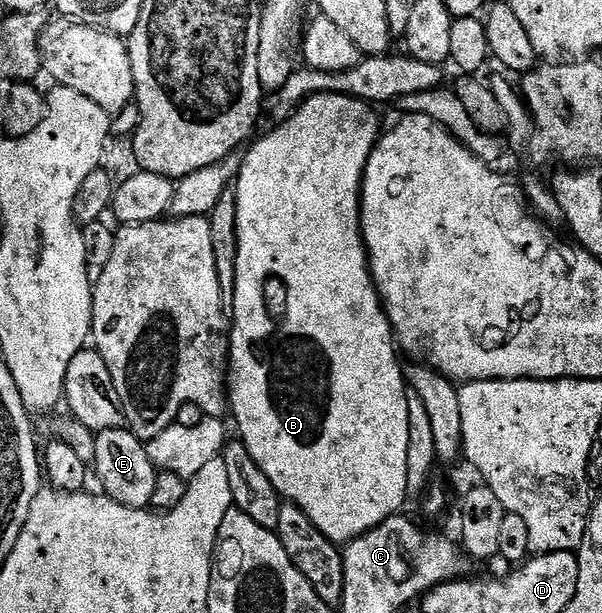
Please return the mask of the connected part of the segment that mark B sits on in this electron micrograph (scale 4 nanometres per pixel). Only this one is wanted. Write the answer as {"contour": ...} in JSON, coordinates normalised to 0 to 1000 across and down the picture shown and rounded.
{"contour":[[[515,155],[480,194],[458,204],[447,220],[435,222],[432,228],[427,225],[405,246],[405,268],[389,294],[395,334],[395,426],[389,491],[382,502],[375,607],[382,677],[392,682],[392,697],[399,701],[397,721],[415,732],[415,746],[422,746],[422,752],[429,752],[429,765],[449,778],[449,791],[455,791],[467,816],[495,824],[495,830],[502,830],[502,837],[508,837],[508,843],[528,856],[532,868],[560,889],[583,886],[596,873],[605,873],[659,838],[669,829],[664,825],[671,812],[681,808],[674,785],[674,739],[681,732],[681,667],[674,661],[679,633],[671,618],[661,555],[645,520],[641,496],[618,455],[615,409],[605,401],[601,375],[605,277],[618,261],[618,246],[635,219],[635,207],[618,181],[623,179],[603,162],[585,162],[578,155]]]}

